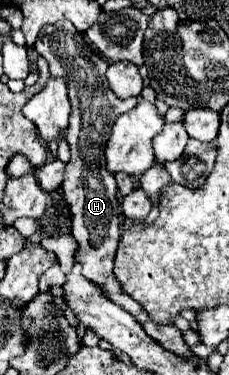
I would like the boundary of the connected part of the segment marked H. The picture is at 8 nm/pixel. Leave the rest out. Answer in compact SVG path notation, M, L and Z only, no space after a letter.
M58 21L50 25L50 29L42 29L36 41L36 51L48 59L52 77L66 77L68 85L68 97L72 103L70 113L70 127L66 133L66 141L72 151L72 159L66 165L64 171L64 199L70 203L72 211L72 235L76 237L80 249L76 253L76 261L82 265L82 273L88 281L98 285L104 295L120 305L124 311L128 311L142 329L158 341L168 351L184 357L184 359L196 359L190 351L190 347L182 339L182 331L174 325L160 325L148 317L144 307L136 303L130 295L126 295L112 273L114 267L114 255L120 241L120 203L118 203L118 187L116 179L108 169L104 167L104 143L108 141L108 131L118 115L130 111L138 101L122 101L118 99L106 81L106 69L108 61L104 61L94 49L86 43L84 35L70 23L70 21Z

